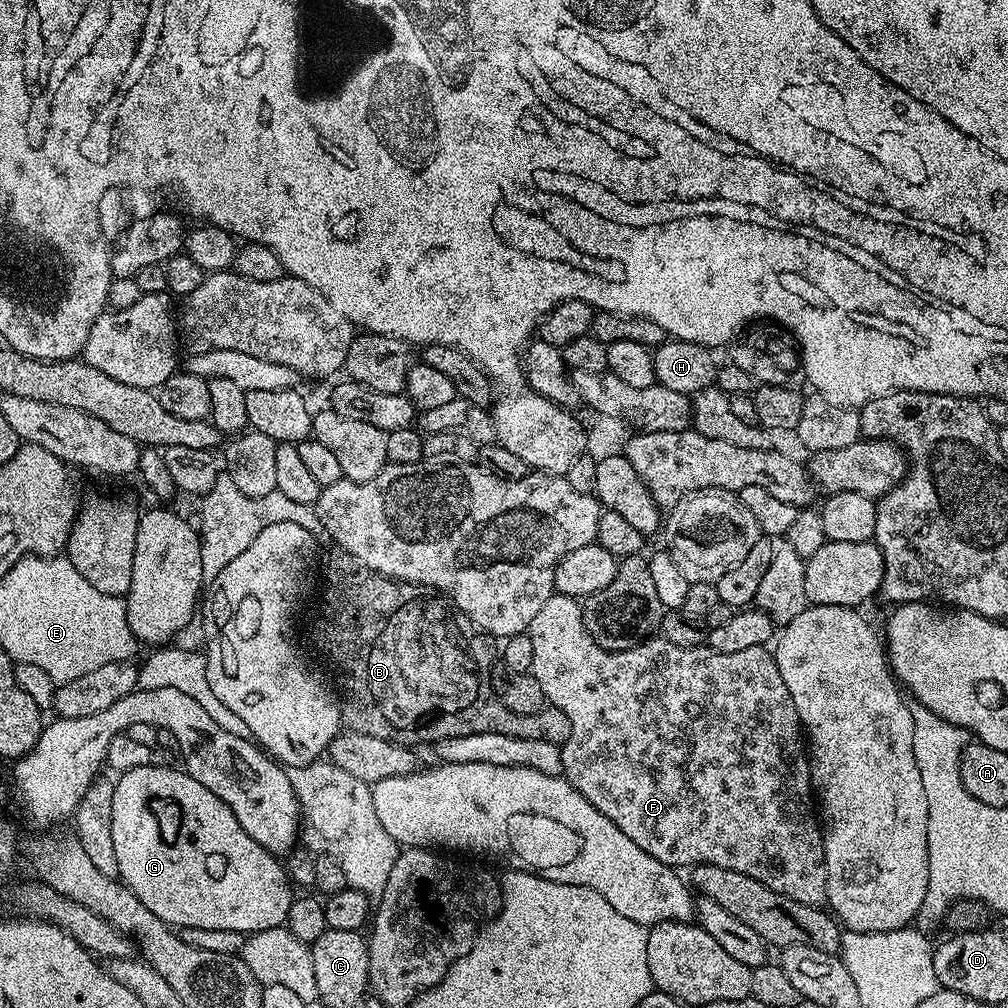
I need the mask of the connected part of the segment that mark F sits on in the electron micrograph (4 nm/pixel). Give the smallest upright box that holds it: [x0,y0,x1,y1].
[526,594,827,908]

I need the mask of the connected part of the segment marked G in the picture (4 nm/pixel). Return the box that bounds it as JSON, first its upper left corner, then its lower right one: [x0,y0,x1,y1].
[110,766,294,934]

